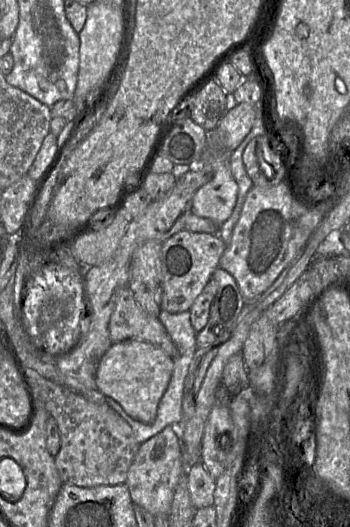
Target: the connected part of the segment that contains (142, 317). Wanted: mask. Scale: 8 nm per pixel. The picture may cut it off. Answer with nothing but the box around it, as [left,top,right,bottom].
[109,286,178,356]

